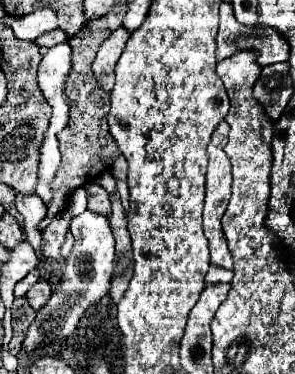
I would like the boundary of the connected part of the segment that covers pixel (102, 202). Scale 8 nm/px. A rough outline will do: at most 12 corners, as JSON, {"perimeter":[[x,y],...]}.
{"perimeter":[[97,182],[85,186],[89,210],[111,214],[111,202],[105,188]]}

